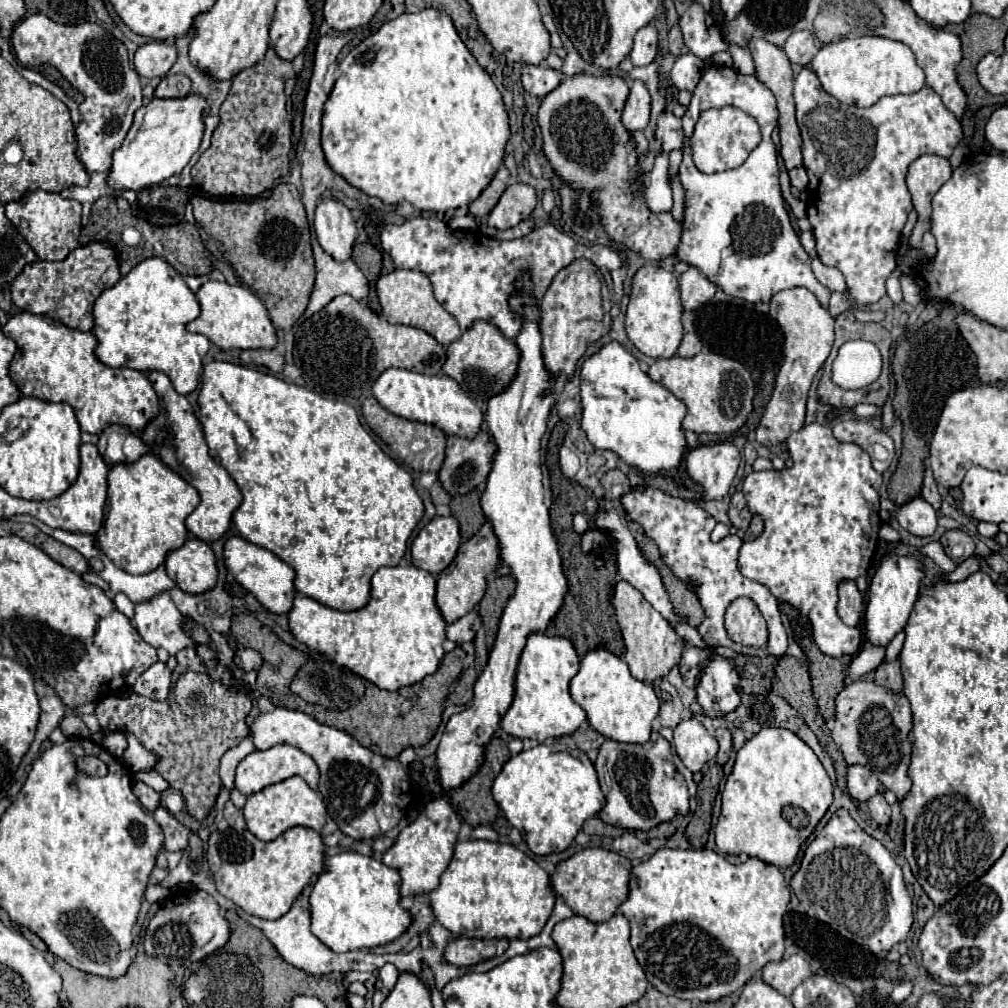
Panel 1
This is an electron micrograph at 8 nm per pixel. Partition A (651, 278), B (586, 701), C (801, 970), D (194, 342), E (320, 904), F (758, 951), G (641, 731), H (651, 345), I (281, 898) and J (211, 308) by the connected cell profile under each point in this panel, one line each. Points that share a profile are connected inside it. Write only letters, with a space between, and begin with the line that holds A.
A H
B G
C
D
E
F
I
J

